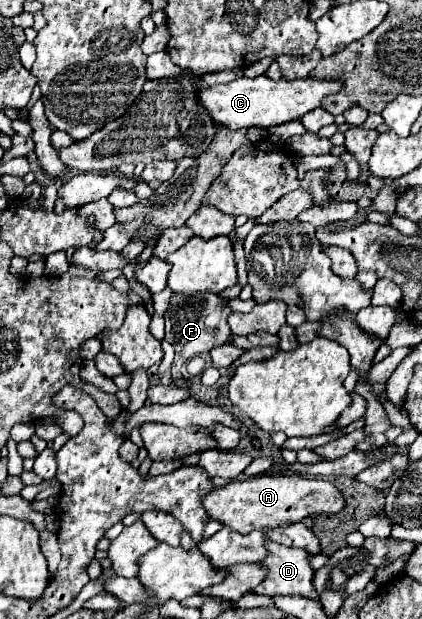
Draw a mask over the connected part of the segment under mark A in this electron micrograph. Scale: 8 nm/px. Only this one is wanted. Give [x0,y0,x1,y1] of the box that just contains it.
[205,474,345,534]

